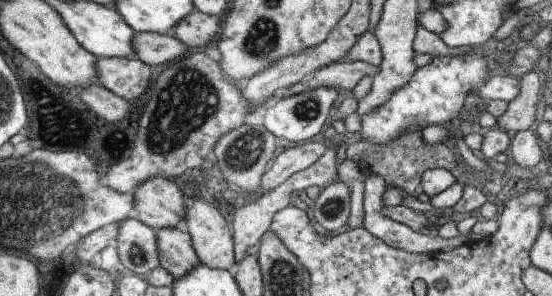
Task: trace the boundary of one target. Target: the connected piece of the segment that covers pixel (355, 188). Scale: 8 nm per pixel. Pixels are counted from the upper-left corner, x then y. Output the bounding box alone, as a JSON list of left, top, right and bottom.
[337,159,365,231]

